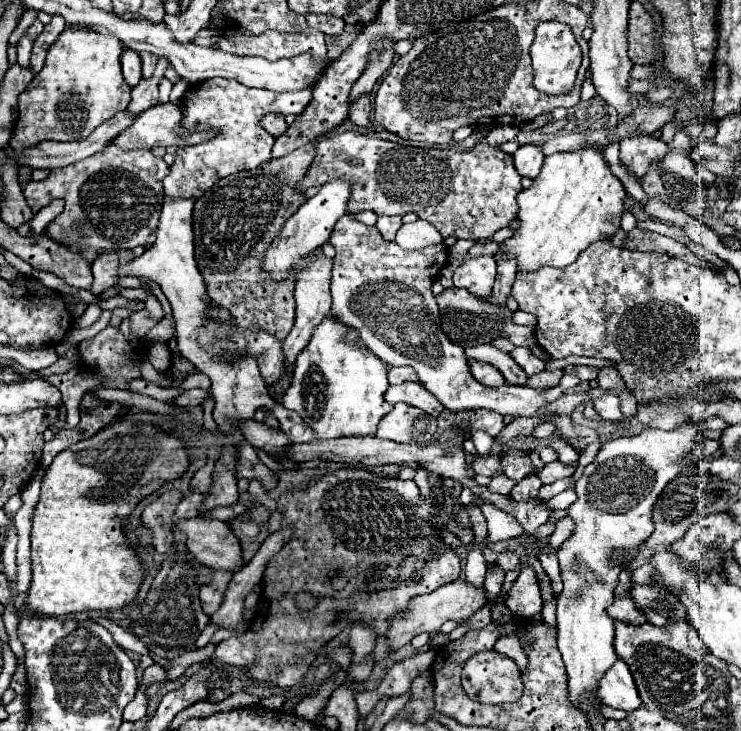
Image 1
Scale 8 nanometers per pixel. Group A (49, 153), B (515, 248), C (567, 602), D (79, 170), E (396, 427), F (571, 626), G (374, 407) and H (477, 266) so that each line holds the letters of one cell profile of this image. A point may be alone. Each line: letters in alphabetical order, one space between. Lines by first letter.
A
B
C F
D
E
G
H

